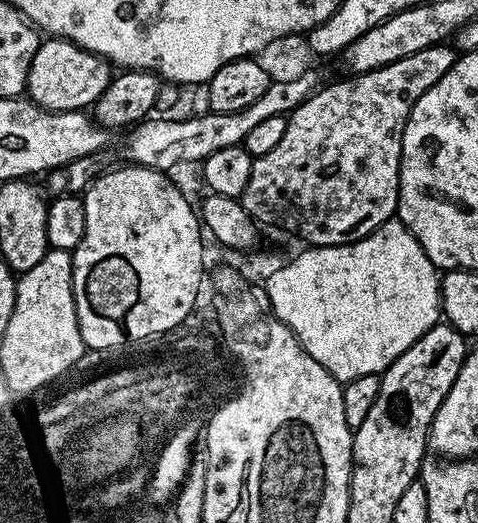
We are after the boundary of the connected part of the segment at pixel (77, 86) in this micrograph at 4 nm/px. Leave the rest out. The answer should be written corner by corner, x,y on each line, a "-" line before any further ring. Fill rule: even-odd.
50,36
42,40
39,51
35,51
35,59
31,59
27,97
40,109
50,109
52,113
85,111
96,105
114,76
114,70
105,58
80,49
63,37

